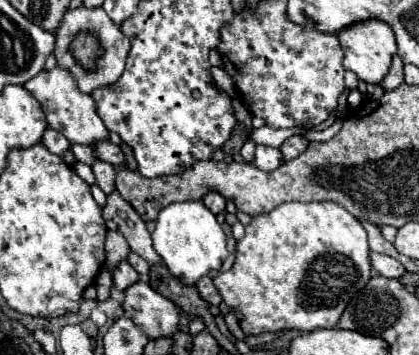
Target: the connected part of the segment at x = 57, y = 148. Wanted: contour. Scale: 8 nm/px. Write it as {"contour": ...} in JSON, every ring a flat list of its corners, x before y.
{"contour":[[47,129,47,131,43,133,41,145,47,147,53,155,63,155,63,151,69,149,67,139,63,139,63,135,59,135,59,131,51,131,51,129]]}

